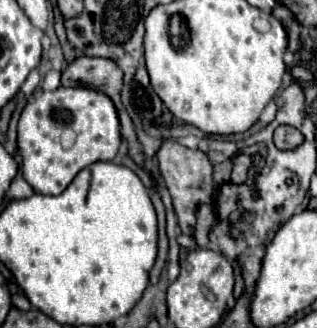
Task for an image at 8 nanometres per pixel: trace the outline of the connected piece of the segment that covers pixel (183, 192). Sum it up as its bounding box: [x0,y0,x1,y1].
[156,140,216,236]

